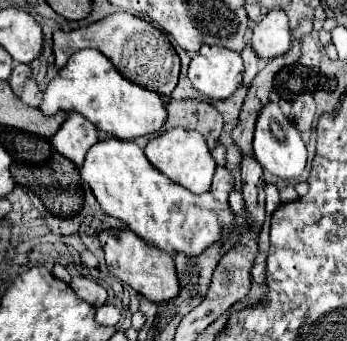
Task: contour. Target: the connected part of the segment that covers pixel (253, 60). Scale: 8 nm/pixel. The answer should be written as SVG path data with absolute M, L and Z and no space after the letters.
M246 43L246 47L240 51L246 71L244 71L244 83L252 83L252 79L258 75L258 71L262 69L262 61L260 57L250 49L250 43Z

